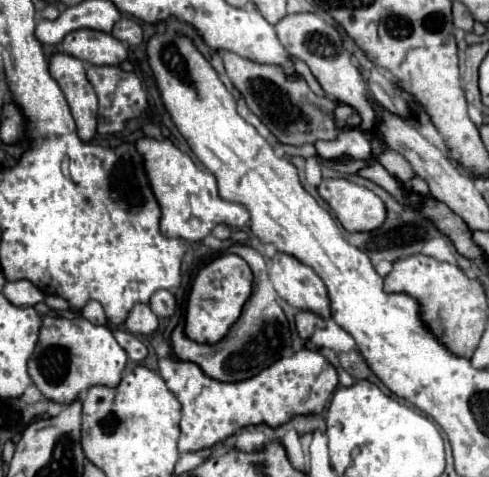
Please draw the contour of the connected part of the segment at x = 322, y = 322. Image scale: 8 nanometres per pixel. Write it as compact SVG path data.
M296 311L296 329L304 341L308 341L312 337L312 333L322 327L326 327L326 319L322 319L310 311Z

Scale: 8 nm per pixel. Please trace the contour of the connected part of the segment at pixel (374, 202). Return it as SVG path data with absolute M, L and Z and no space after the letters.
M322 179L320 187L318 187L318 193L330 205L336 219L342 223L342 227L346 231L374 231L386 219L384 201L376 193L372 193L370 189L366 189L362 185L356 185L352 181L346 181L346 179Z

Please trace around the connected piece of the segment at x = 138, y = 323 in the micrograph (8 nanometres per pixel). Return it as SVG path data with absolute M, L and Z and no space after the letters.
M136 303L126 319L126 329L130 333L136 333L136 335L150 335L158 329L158 317L152 313L152 309L148 305L142 305L142 303Z

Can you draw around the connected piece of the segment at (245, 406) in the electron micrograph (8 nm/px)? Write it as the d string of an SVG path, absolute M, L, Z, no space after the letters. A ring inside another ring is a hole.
M308 349L280 358L256 376L236 383L236 387L228 387L226 383L208 377L196 363L180 361L174 355L160 359L158 367L168 389L182 405L180 451L212 447L248 425L266 423L274 429L300 415L318 415L338 387L338 371L318 351Z

